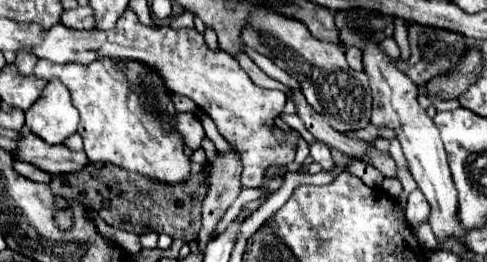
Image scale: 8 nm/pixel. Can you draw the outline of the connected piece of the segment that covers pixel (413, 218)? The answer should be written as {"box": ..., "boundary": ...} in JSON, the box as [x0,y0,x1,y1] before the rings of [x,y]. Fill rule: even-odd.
{"box":[405,189,429,225],"boundary":[[[415,189],[411,195],[409,195],[409,201],[407,201],[407,209],[405,209],[405,217],[411,225],[417,225],[421,221],[425,221],[429,217],[429,203],[427,199],[423,199],[423,193],[419,189]]]}

